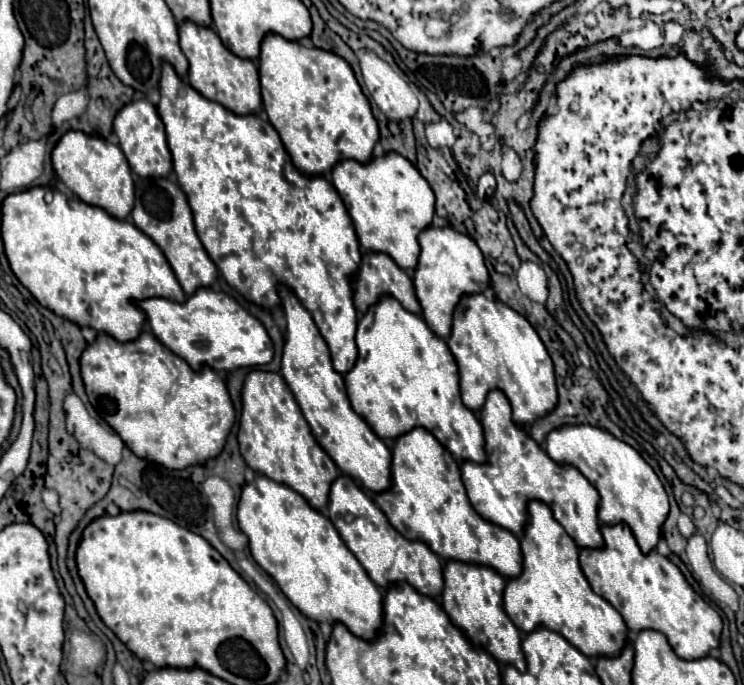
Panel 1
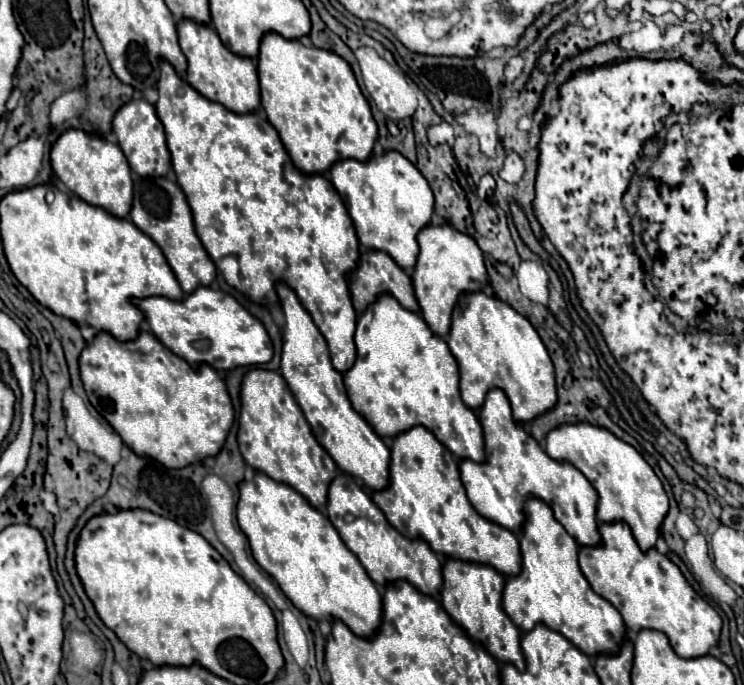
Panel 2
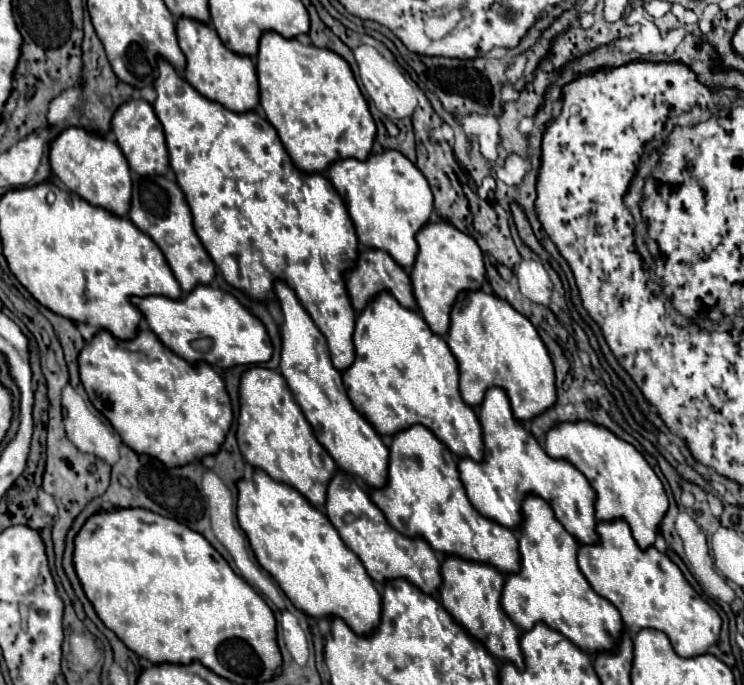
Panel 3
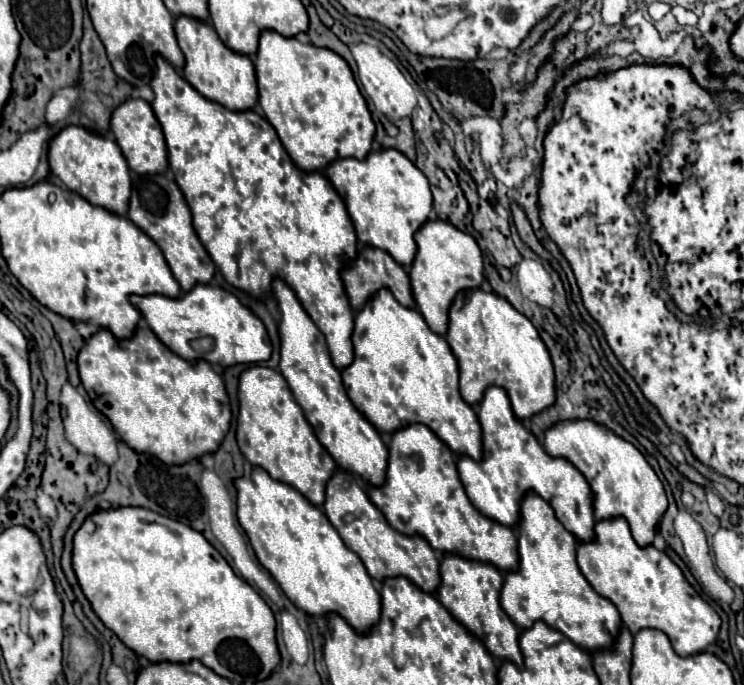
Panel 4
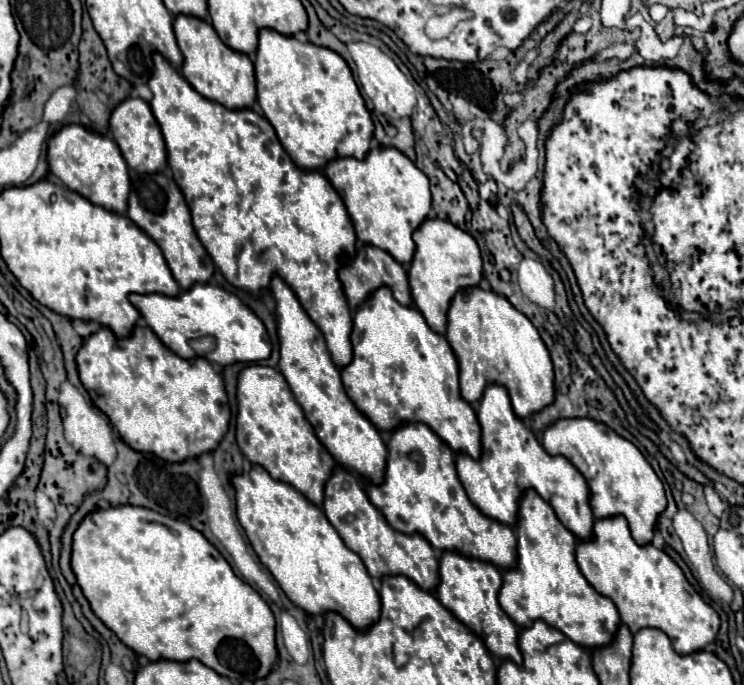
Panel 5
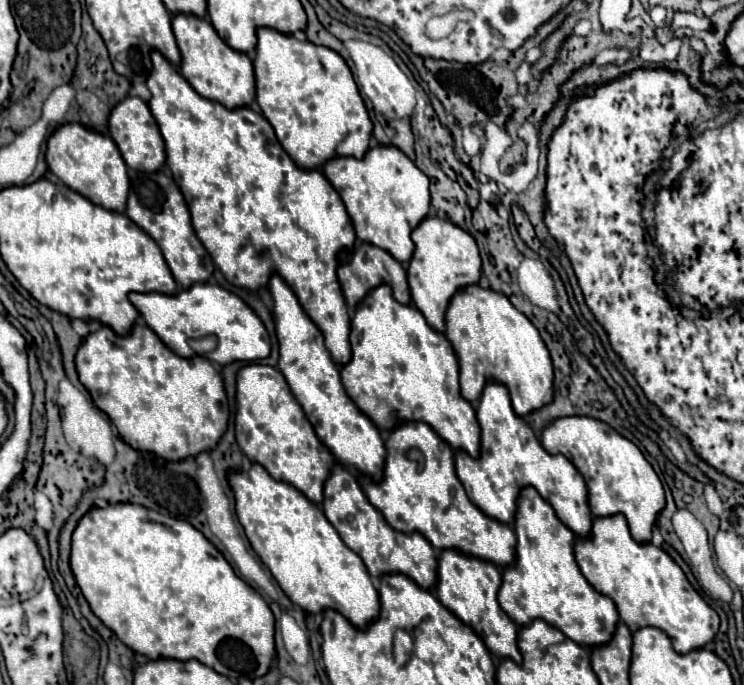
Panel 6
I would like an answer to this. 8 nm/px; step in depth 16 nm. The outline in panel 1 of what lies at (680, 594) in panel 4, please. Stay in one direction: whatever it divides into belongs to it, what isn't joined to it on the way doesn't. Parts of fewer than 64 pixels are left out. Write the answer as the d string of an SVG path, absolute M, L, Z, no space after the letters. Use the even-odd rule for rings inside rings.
M626 524L616 526L602 526L604 536L604 548L596 550L580 550L580 566L584 570L584 576L588 578L592 590L608 600L624 618L628 630L632 634L638 634L642 630L658 630L668 638L668 644L682 660L698 660L700 656L708 656L710 650L720 646L720 634L722 634L722 618L712 606L708 606L684 580L682 572L664 556L660 556L656 550L650 554L642 554L636 538L632 536L632 530Z

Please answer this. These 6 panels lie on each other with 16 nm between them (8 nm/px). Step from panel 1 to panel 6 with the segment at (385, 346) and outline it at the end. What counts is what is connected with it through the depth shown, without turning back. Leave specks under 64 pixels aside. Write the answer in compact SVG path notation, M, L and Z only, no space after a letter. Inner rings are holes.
M388 284L374 288L358 306L352 318L352 360L340 368L342 384L352 398L352 402L364 412L378 428L392 430L400 422L424 422L448 442L454 450L462 450L472 458L480 456L480 426L476 420L476 412L468 400L462 398L458 386L458 358L448 344L446 336L432 330L422 316L422 312L414 306L400 304Z

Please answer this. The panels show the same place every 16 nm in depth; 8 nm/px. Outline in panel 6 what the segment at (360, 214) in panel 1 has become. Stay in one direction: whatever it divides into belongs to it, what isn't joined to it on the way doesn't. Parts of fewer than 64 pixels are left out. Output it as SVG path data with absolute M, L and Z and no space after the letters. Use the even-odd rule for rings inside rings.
M394 146L370 148L362 160L334 158L326 162L324 174L344 200L356 230L356 238L386 250L398 262L410 262L414 252L410 234L430 212L428 176Z

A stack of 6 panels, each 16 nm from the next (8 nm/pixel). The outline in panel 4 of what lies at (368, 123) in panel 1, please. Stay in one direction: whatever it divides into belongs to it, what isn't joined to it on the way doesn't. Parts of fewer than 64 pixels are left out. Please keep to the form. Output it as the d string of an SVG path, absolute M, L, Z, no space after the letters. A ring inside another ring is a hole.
M264 30L256 54L256 76L260 106L300 170L322 172L338 158L364 160L368 156L376 124L342 56Z

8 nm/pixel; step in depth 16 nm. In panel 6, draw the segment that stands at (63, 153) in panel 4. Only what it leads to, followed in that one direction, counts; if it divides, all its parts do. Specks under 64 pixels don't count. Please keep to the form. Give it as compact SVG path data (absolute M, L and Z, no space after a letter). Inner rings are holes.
M64 124L48 140L46 162L48 168L68 188L80 192L84 198L92 200L92 204L98 204L120 214L126 210L130 178L126 162L112 138L102 136L98 132L88 132L88 128L84 128L82 124Z

